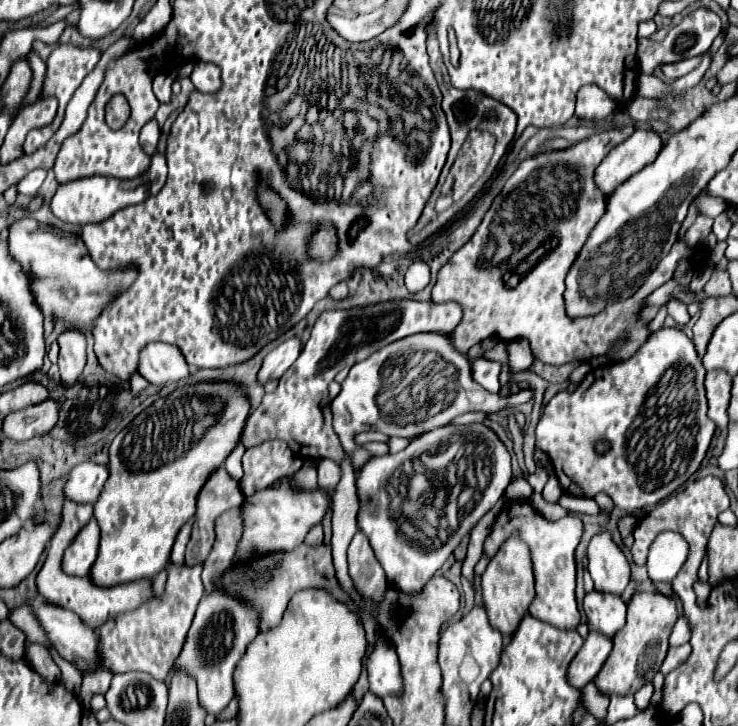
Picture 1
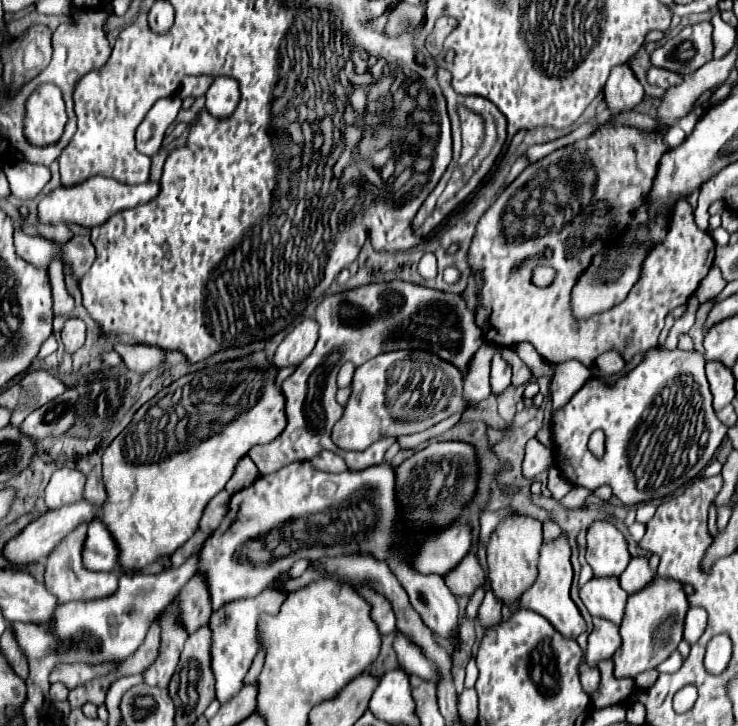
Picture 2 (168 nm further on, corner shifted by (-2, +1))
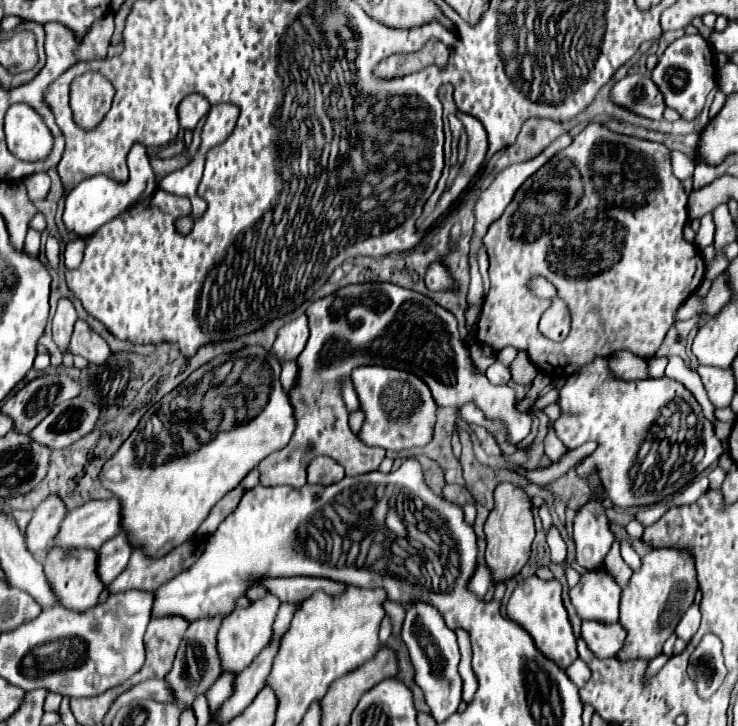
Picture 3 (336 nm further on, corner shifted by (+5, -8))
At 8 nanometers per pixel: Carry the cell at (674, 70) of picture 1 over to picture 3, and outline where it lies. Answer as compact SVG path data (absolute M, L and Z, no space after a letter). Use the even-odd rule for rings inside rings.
M627 75L613 85L613 95L609 95L609 99L647 119L661 119L665 109L663 95L649 75Z

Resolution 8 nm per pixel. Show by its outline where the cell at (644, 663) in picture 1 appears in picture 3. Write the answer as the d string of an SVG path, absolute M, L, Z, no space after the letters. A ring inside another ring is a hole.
M651 549L641 567L633 571L629 585L621 597L621 625L627 629L627 639L617 653L619 661L645 659L651 661L661 653L663 641L675 631L681 615L693 603L697 591L697 571L687 549Z

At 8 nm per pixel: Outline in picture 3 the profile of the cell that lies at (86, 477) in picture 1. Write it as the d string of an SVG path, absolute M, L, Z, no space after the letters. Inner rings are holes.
M57 495L47 497L33 513L31 523L25 531L25 543L31 553L47 551L51 547L51 539L55 531L59 531L59 523L65 517L65 505Z

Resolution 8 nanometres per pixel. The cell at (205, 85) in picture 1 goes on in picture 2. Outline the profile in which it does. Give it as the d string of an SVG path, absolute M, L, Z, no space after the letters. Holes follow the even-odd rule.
M214 78L214 82L206 92L206 108L210 110L210 114L218 118L230 116L238 106L238 100L240 100L240 90L234 78Z

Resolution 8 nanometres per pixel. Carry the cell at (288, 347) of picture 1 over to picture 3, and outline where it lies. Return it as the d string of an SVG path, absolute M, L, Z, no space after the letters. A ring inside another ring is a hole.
M299 315L297 319L285 323L275 339L273 353L279 357L279 361L297 359L299 353L305 349L305 343L309 339L309 327L307 327L307 315Z

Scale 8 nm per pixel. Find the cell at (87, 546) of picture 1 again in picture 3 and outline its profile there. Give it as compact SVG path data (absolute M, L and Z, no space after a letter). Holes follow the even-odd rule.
M125 533L103 543L98 550L97 573L105 585L109 585L119 573L125 571L129 557L131 557L131 551L133 551L133 547L131 547Z

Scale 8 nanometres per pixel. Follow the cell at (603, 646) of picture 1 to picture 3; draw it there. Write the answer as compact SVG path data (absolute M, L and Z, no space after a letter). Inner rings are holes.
M583 621L581 635L587 641L589 649L599 659L615 657L627 637L621 623L599 623L599 621Z

